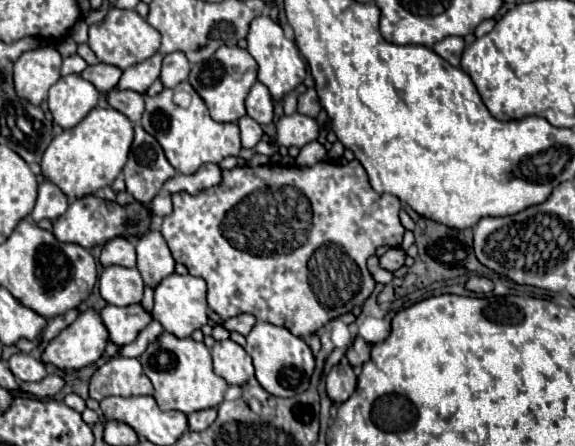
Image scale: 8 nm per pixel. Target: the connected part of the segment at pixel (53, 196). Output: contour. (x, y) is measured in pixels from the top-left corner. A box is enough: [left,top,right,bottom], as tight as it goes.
[30,181,68,221]

